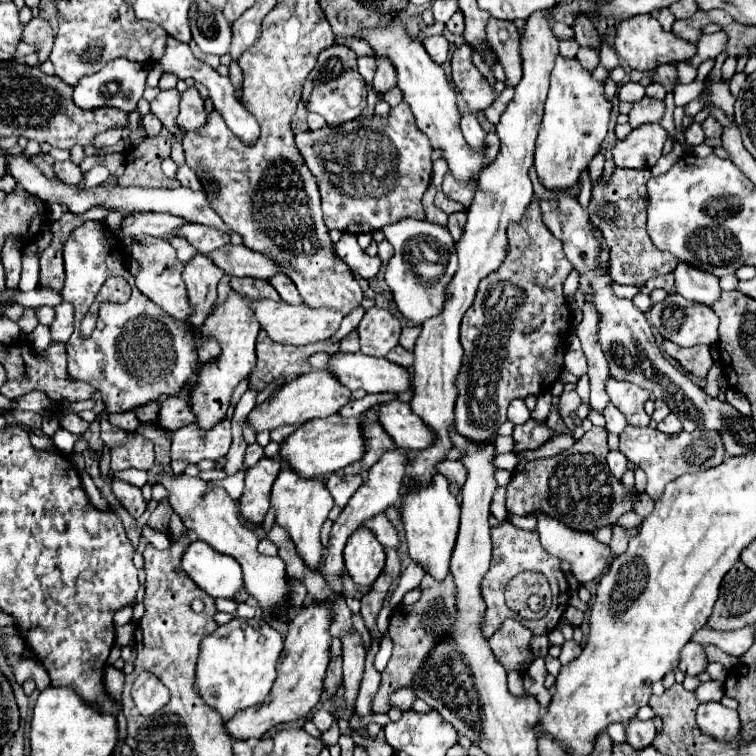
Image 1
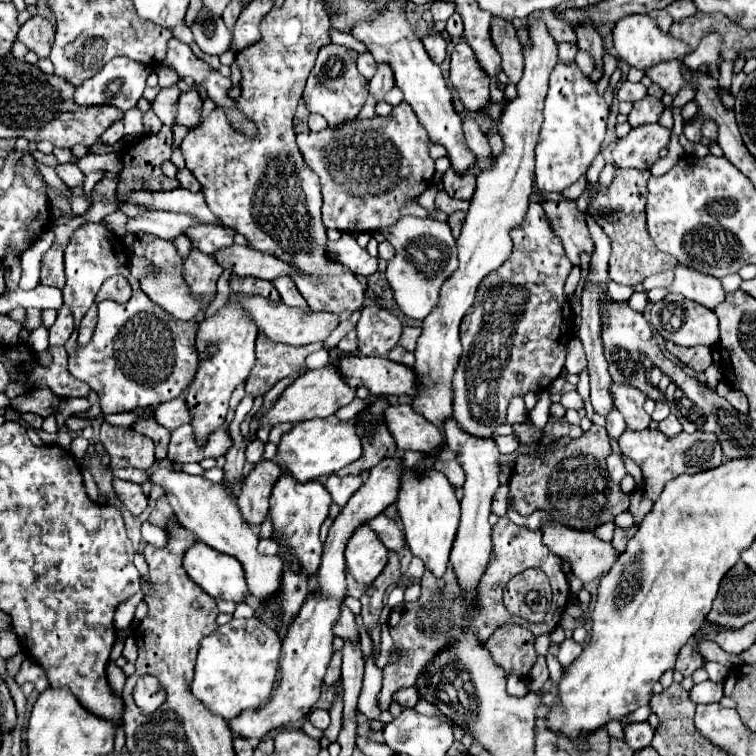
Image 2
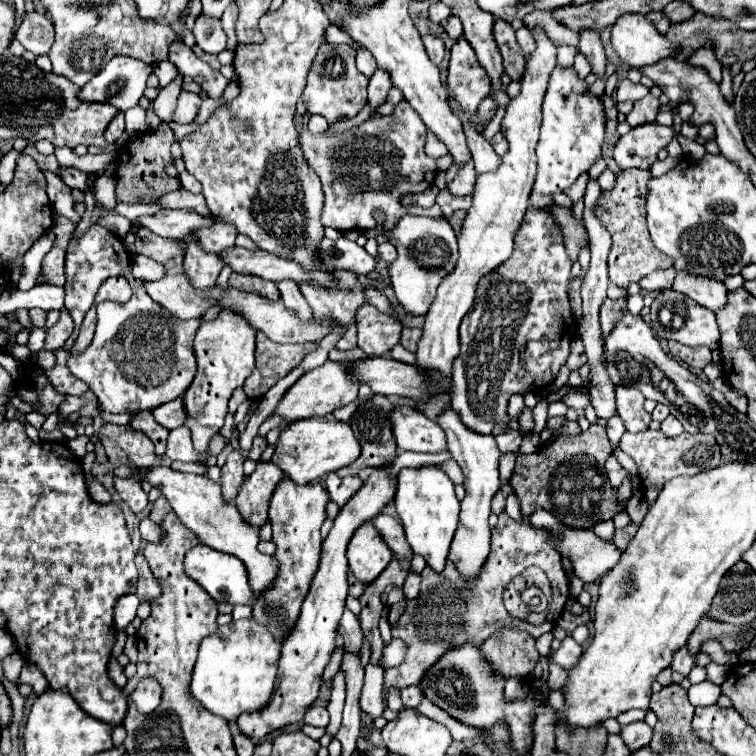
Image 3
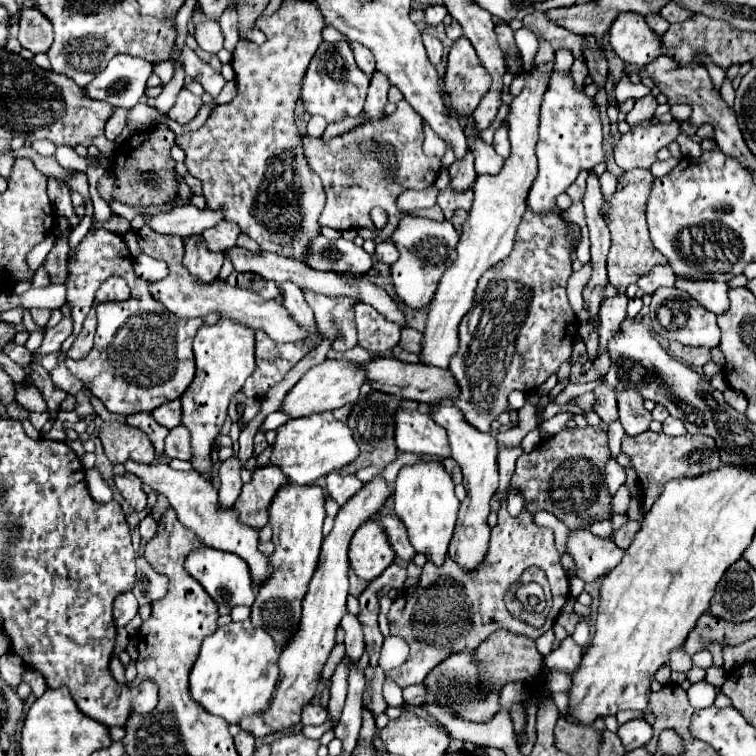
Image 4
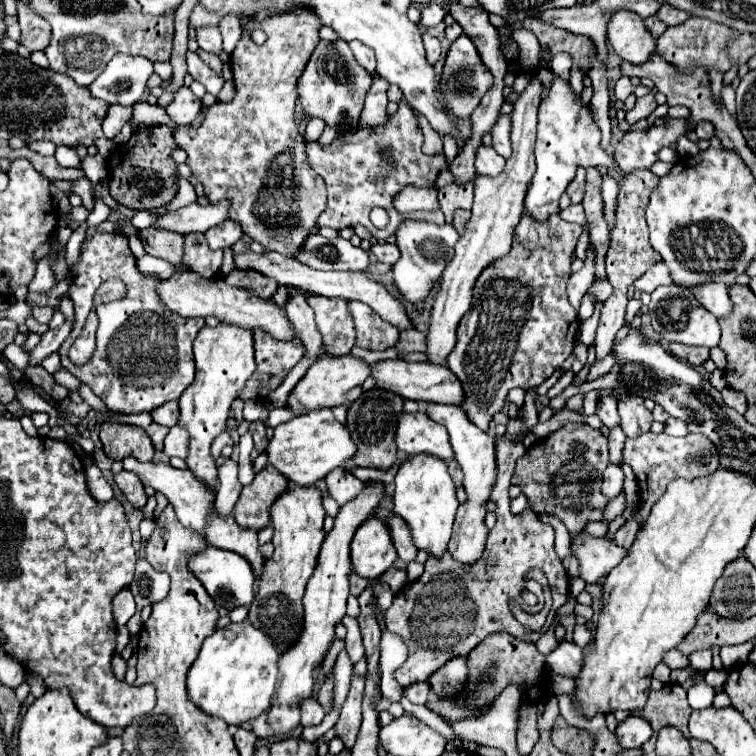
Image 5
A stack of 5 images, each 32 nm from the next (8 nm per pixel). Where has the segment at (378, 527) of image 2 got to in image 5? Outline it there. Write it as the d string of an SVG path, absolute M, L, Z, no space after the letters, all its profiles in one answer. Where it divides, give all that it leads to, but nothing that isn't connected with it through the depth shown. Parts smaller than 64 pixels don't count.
M388 516L386 518L388 526L390 526L390 534L392 534L392 540L394 540L394 546L396 546L396 552L398 552L398 558L404 562L404 564L410 564L416 560L416 546L412 544L412 534L410 534L410 528L408 524L404 524L404 520L400 520L400 516Z

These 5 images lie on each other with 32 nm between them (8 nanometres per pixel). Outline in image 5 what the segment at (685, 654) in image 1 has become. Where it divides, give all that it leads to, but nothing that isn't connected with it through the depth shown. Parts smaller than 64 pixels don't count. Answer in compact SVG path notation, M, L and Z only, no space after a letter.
M672 649L664 654L664 664L668 664L670 668L684 668L684 666L690 665L690 661L688 656L676 649Z

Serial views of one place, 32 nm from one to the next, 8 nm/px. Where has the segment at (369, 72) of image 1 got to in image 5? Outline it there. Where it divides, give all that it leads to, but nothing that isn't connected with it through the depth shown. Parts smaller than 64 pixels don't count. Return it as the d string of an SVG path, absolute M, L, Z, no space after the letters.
M352 40L352 42L348 42L348 44L350 44L356 60L360 62L360 66L364 66L370 74L376 74L376 58L374 58L372 48L368 48L366 44L362 44L362 42L358 42L358 40Z

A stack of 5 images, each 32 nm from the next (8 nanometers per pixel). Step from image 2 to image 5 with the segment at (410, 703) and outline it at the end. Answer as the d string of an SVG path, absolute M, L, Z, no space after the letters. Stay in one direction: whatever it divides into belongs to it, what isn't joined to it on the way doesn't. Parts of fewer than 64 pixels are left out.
M416 682L416 684L408 686L404 692L406 692L406 696L412 704L426 704L428 698L430 698L432 688L430 688L428 682Z

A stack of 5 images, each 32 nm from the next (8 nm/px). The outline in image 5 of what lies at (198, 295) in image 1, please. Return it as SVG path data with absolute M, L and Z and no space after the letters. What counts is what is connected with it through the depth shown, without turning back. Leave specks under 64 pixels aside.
M192 232L184 236L184 264L202 276L216 276L222 266L222 252L210 250L204 234Z

